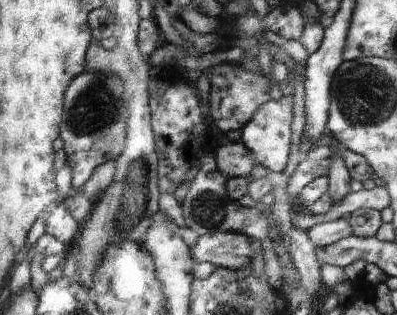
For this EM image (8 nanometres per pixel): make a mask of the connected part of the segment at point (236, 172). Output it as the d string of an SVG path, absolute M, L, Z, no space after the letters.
M227 143L217 151L219 172L226 178L247 178L256 166L253 153L241 143Z

